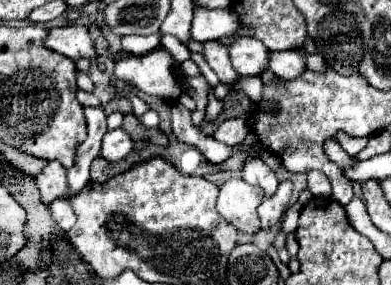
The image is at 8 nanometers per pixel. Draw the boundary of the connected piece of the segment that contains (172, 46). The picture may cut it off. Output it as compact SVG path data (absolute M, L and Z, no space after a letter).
M162 35L162 47L178 61L178 63L184 63L190 59L190 51L186 49L186 45L182 45L176 37L172 35Z

